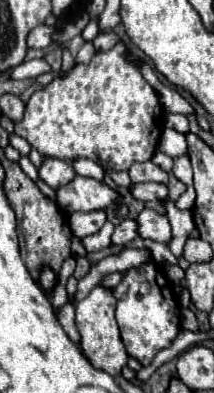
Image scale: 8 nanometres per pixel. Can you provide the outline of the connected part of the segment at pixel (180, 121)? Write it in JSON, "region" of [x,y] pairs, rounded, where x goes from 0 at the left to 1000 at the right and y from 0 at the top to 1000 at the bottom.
{"region":[[[776,293],[776,323],[822,328],[832,338],[879,338],[879,303],[869,293]]]}

